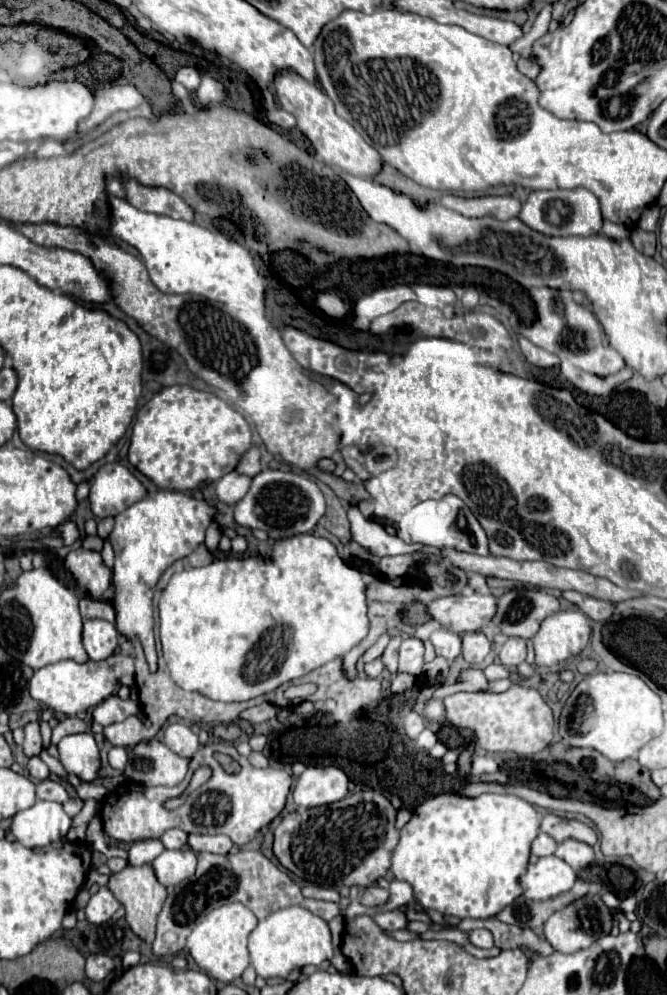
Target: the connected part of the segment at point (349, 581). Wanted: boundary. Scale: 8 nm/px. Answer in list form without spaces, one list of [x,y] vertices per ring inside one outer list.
[[[297,534],[297,536],[285,538],[285,540],[277,540],[271,560],[263,560],[259,556],[225,558],[225,560],[215,560],[209,566],[197,566],[197,568],[191,568],[187,562],[187,570],[173,574],[167,588],[165,588],[165,596],[161,594],[159,622],[161,622],[163,656],[165,656],[165,662],[169,666],[173,682],[187,692],[199,692],[199,694],[203,694],[211,700],[219,700],[219,702],[245,702],[245,700],[263,696],[263,694],[279,688],[285,682],[301,678],[301,676],[309,674],[311,670],[327,664],[329,660],[345,656],[353,646],[357,646],[367,636],[367,630],[369,630],[367,604],[365,604],[365,582],[361,578],[361,572],[347,566],[337,556],[337,550],[329,540],[319,538],[319,536],[311,536],[311,534]]]

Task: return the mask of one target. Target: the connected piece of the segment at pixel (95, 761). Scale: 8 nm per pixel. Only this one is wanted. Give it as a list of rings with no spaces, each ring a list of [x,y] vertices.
[[[91,732],[65,736],[57,748],[59,760],[69,774],[75,774],[83,782],[93,782],[99,778],[99,748]]]

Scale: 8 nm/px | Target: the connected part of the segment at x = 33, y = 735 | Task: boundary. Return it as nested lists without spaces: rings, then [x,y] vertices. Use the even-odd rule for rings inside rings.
[[[29,722],[25,726],[25,742],[23,742],[23,752],[27,758],[39,756],[43,750],[41,734],[39,734],[39,722]]]

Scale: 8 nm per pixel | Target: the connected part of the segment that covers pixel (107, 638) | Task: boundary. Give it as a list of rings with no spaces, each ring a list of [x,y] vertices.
[[[85,620],[83,622],[83,646],[89,660],[105,660],[117,648],[117,628],[107,620]]]

